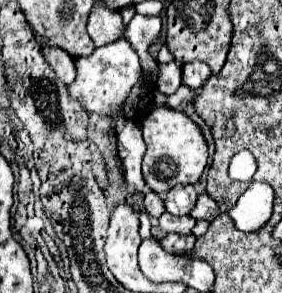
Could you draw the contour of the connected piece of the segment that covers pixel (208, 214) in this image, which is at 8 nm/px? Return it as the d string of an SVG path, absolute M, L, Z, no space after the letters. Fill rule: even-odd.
M202 193L200 197L198 197L198 201L196 201L196 207L194 207L194 211L190 213L196 221L200 221L200 219L204 219L204 221L214 221L218 215L220 215L220 207L216 205L216 201L214 199L210 199L206 193Z

